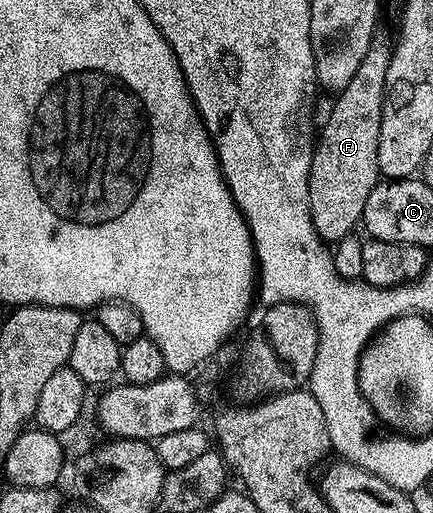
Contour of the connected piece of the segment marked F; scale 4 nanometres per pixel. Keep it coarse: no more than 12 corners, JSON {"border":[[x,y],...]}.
{"border":[[391,43],[369,54],[318,134],[308,203],[321,239],[361,221],[379,181]]}

